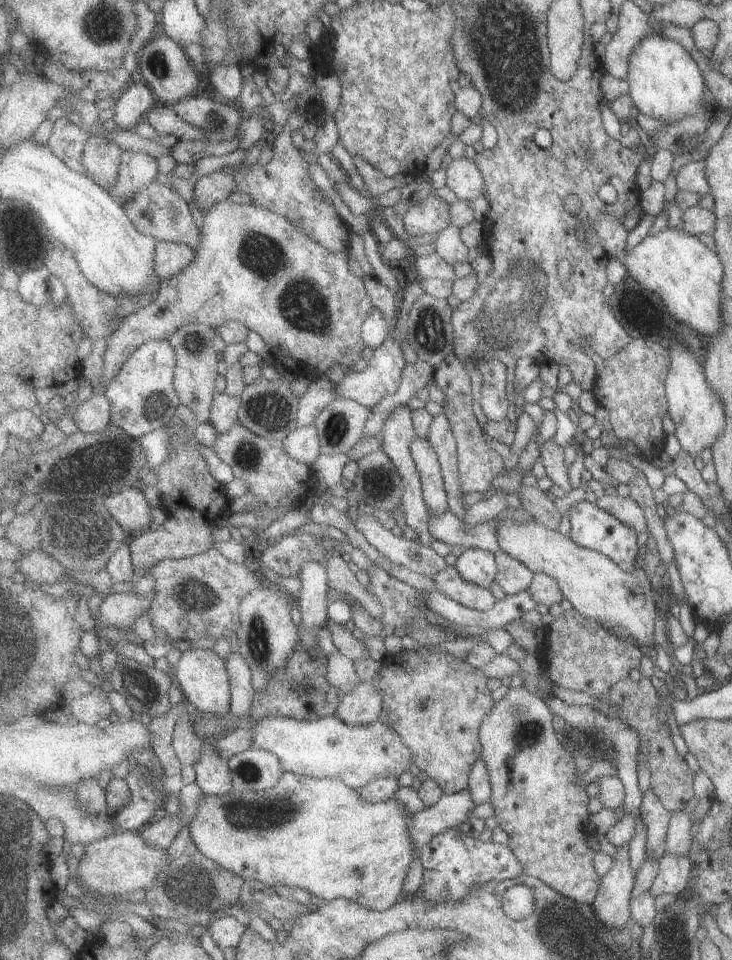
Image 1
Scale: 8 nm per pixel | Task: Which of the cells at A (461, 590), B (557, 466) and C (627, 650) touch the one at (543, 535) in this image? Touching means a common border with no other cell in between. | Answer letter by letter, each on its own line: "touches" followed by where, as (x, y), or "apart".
A: apart
B: apart
C: touches (594, 621)

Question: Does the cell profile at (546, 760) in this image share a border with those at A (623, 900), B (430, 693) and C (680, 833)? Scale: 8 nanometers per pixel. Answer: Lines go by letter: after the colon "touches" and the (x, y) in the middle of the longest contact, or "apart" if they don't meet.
A: touches (597, 893)
B: touches (481, 728)
C: apart

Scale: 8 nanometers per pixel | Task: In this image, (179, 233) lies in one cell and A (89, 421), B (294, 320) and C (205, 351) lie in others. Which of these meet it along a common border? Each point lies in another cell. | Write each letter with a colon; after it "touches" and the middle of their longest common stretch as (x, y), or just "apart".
A: apart
B: touches (198, 239)
C: apart

